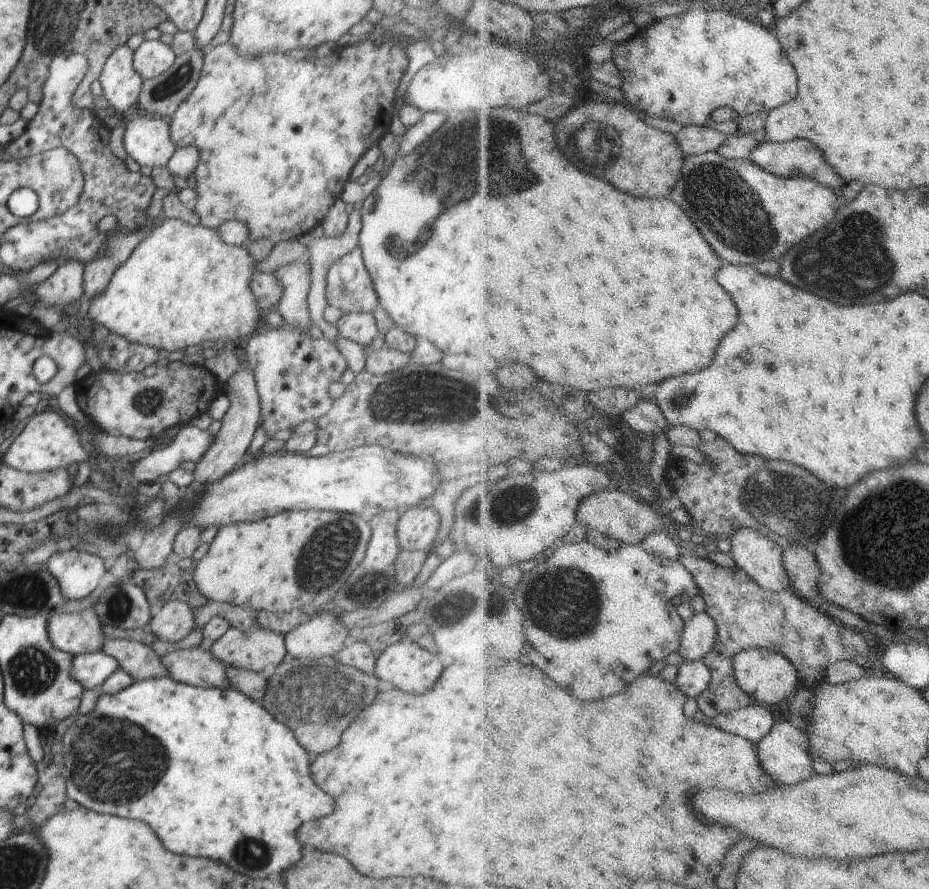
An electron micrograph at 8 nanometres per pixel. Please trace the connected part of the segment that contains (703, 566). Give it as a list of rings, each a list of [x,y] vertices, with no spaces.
[[[689,552],[681,557],[681,561],[702,588],[700,594],[707,603],[706,612],[720,626],[718,646],[703,660],[714,672],[714,680],[704,696],[698,699],[699,715],[715,719],[730,710],[756,704],[753,696],[738,684],[736,678],[735,660],[745,650],[766,647],[786,656],[798,667],[801,684],[814,689],[827,680],[831,666],[870,654],[870,644],[860,630],[840,622],[828,613],[820,612],[794,587],[788,591],[768,590],[744,568],[723,568],[708,558],[699,558]]]

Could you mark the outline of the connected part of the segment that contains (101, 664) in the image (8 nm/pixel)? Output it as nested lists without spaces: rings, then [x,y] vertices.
[[[103,651],[72,658],[72,678],[84,689],[100,688],[116,670],[120,670],[118,661]]]

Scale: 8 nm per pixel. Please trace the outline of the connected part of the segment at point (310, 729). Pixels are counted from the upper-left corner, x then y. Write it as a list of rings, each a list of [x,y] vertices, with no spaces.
[[[286,653],[284,660],[266,681],[266,692],[260,702],[274,718],[278,718],[278,722],[286,722],[286,726],[298,734],[298,742],[304,744],[308,740],[304,748],[308,754],[316,756],[338,746],[344,730],[366,706],[376,700],[379,678],[375,673],[362,673],[354,666],[336,662],[334,657],[304,660]]]

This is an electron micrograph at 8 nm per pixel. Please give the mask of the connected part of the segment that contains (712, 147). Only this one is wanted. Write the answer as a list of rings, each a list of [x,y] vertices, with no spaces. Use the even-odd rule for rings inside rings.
[[[690,125],[679,132],[678,142],[682,144],[685,154],[689,157],[720,150],[729,137],[714,126]]]

